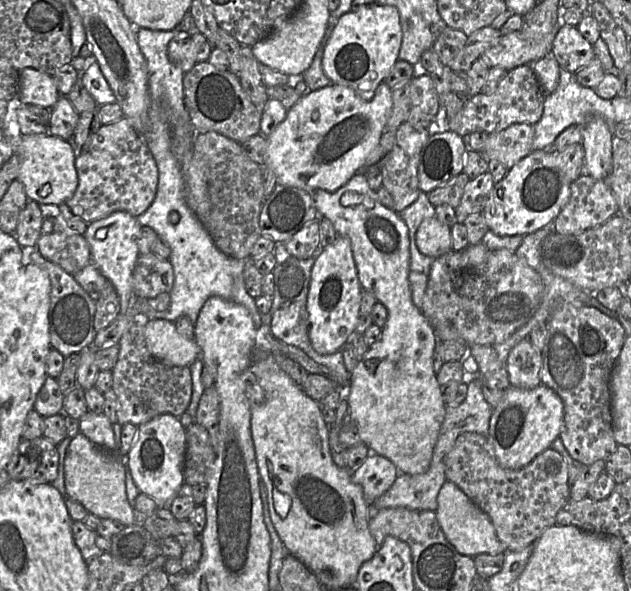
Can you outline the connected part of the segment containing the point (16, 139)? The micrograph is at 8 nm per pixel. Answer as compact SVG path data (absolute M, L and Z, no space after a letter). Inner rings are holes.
M9 133L13 152L20 154L21 166L17 179L23 184L29 200L44 207L58 207L70 199L78 186L75 167L77 151L71 141L61 139L49 133L20 135Z

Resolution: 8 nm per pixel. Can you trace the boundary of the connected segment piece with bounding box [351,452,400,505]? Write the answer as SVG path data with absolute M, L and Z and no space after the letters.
M371 452L359 468L351 471L351 478L354 483L361 486L365 501L372 505L378 497L391 488L399 474L399 470L389 459Z

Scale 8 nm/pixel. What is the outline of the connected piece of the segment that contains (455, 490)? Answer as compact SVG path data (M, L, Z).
M447 480L441 487L435 512L446 539L459 554L475 557L484 553L497 555L508 552L505 545L498 539L495 528L487 514L476 506L454 483Z

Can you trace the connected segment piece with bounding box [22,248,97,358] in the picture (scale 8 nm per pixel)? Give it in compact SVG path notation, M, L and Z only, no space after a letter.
M24 248L22 264L29 263L33 263L47 272L50 278L49 334L51 349L59 351L66 358L73 353L82 353L86 348L93 347L94 338L97 334L94 329L96 301L85 292L72 275L67 273L61 266L45 259L37 248Z

